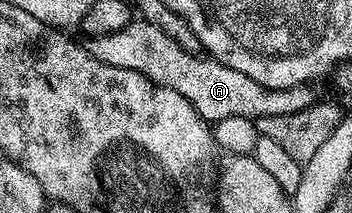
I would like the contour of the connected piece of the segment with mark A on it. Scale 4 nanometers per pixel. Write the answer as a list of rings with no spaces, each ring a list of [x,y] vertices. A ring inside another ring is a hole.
[[[134,20],[126,24],[126,28],[110,32],[110,36],[88,38],[86,45],[94,60],[102,60],[102,64],[114,64],[114,68],[130,68],[130,72],[138,72],[154,84],[186,96],[198,116],[205,118],[209,124],[227,120],[229,116],[246,116],[253,120],[262,116],[290,116],[290,112],[302,112],[302,108],[310,108],[314,101],[311,85],[281,90],[266,88],[258,84],[258,80],[250,80],[246,72],[238,72],[211,56],[186,52],[186,48],[170,40],[162,28],[154,28],[154,24],[143,20]]]

